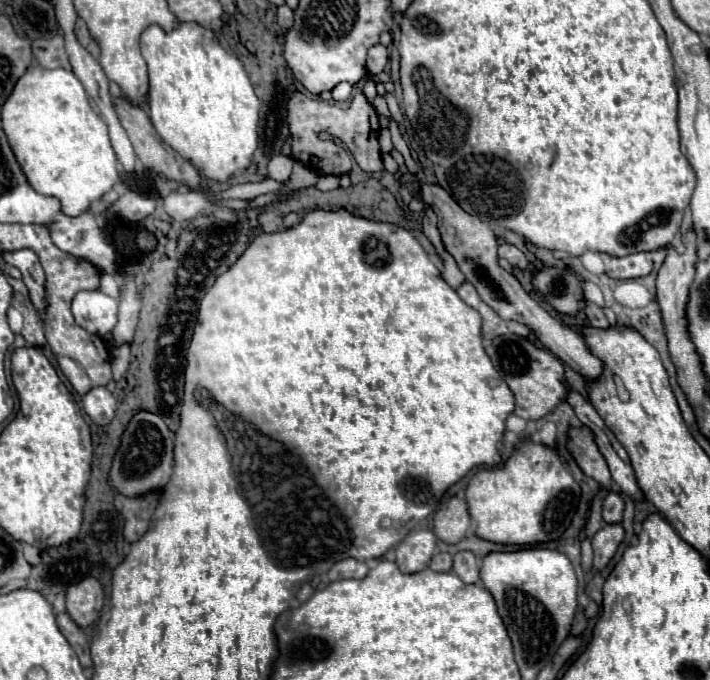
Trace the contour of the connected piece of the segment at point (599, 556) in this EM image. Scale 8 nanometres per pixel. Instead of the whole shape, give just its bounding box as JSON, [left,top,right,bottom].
[593,523,623,571]

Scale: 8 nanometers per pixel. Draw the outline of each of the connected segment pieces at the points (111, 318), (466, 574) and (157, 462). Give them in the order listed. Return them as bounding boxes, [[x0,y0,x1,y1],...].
[[71,289,117,337],[453,551,479,583],[109,409,173,497]]

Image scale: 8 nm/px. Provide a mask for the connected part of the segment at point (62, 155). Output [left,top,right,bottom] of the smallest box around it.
[1,65,119,217]

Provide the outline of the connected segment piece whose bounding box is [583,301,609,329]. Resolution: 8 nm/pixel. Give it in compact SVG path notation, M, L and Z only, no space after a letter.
M583 301L583 311L585 311L585 315L587 315L587 319L589 319L589 323L591 323L593 327L603 327L603 329L609 327L609 321L605 319L601 307L597 307L595 303Z

